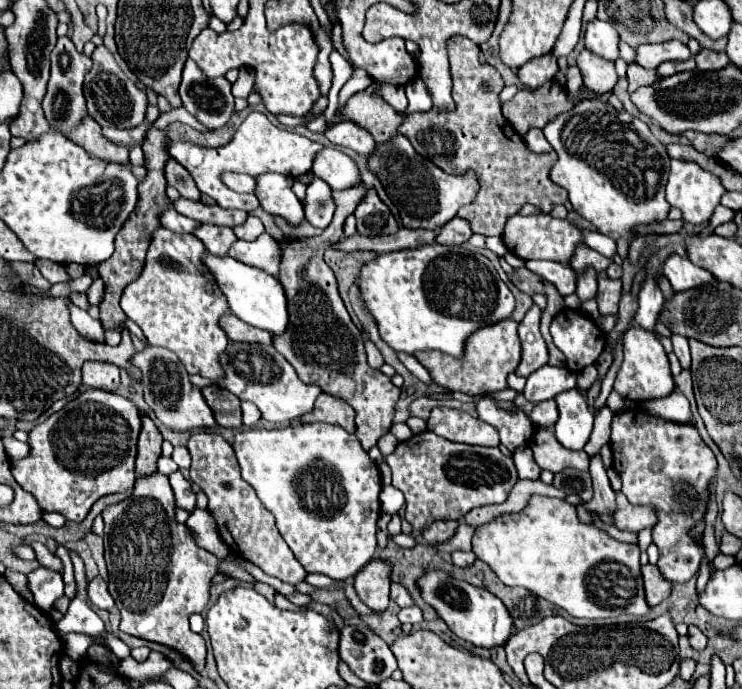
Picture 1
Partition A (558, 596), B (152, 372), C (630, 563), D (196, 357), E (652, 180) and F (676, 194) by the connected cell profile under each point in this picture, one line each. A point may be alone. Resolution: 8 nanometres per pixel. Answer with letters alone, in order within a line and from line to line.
A C
B
D
E
F

